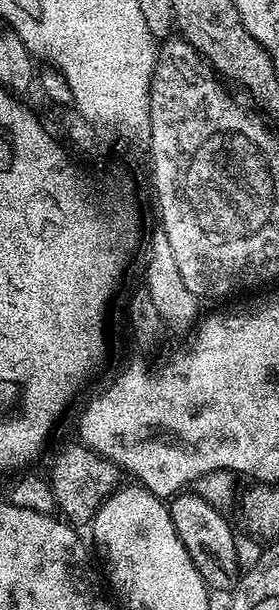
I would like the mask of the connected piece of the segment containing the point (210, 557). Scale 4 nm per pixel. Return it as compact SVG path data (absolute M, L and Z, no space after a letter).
M179 493L169 500L170 520L188 555L196 565L202 580L211 592L232 592L238 585L238 539L223 512L195 493Z

